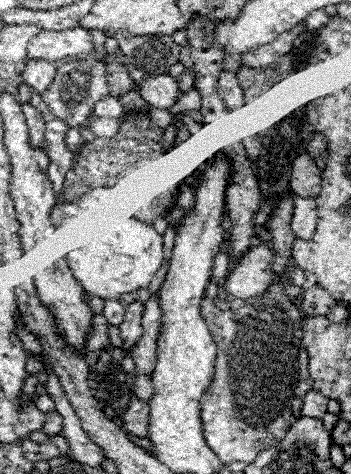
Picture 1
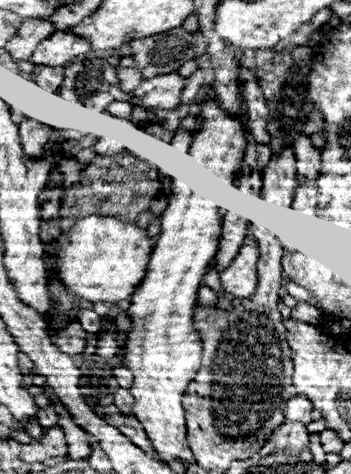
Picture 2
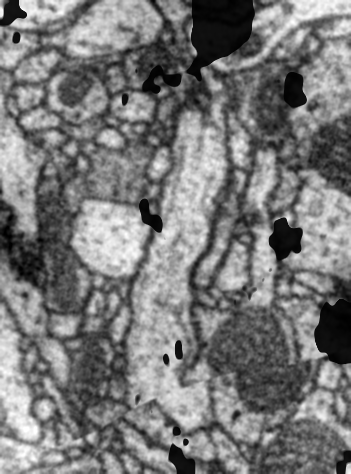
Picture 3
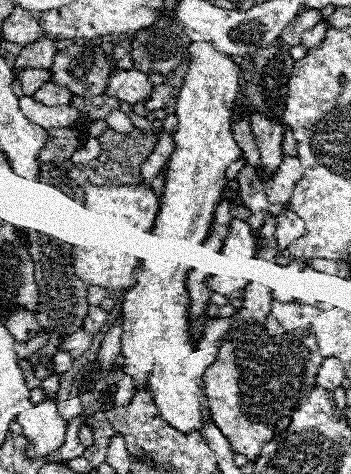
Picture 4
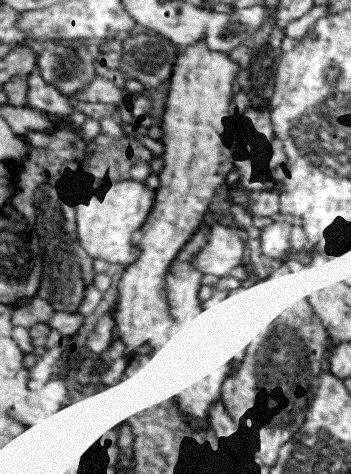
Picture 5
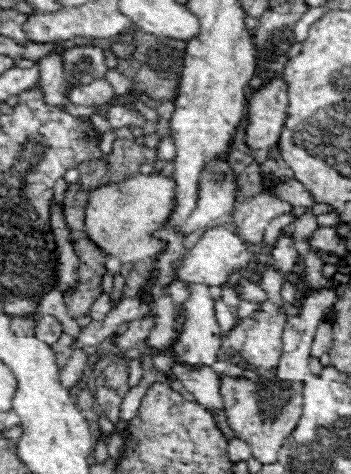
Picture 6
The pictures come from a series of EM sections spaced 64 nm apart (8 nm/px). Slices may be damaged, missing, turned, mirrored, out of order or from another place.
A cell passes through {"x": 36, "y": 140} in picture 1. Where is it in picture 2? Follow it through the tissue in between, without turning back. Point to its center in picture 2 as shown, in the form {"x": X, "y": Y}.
{"x": 34, "y": 135}

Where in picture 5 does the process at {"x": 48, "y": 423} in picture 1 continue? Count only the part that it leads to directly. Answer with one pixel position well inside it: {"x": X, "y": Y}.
{"x": 39, "y": 376}

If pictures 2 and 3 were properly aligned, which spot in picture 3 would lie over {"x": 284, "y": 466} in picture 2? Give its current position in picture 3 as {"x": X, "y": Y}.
{"x": 311, "y": 438}

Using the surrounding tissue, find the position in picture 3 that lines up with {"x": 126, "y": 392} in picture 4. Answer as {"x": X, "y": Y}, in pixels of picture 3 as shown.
{"x": 104, "y": 393}

